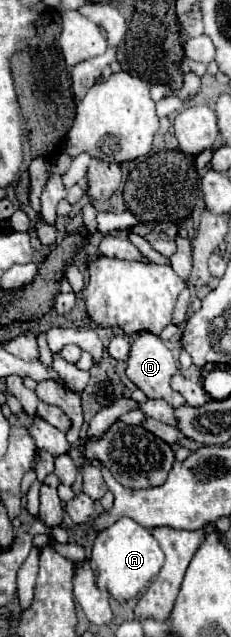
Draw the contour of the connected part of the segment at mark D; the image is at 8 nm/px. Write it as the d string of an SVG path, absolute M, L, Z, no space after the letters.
M141 332L133 340L131 352L129 352L129 358L127 358L127 376L139 390L145 392L145 396L149 400L159 400L161 398L161 400L169 402L171 406L183 406L185 404L185 398L169 386L169 380L175 372L177 372L177 364L173 360L173 354L169 352L169 348L163 344L163 340L157 334Z

